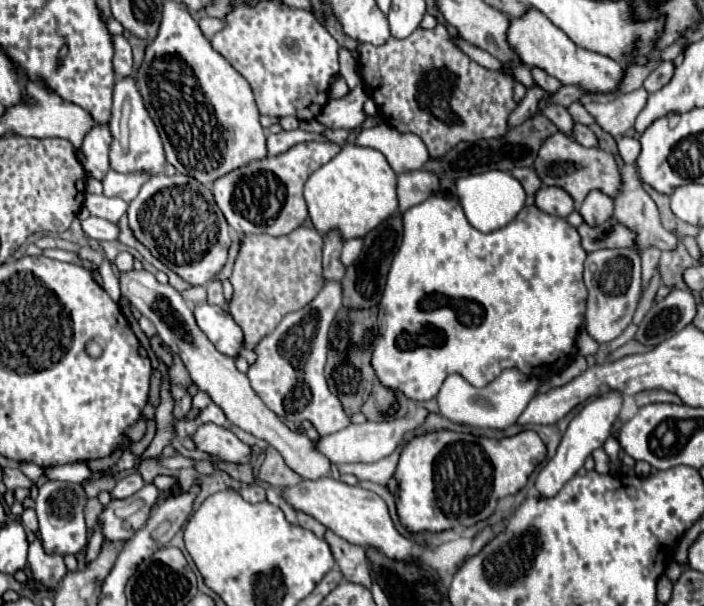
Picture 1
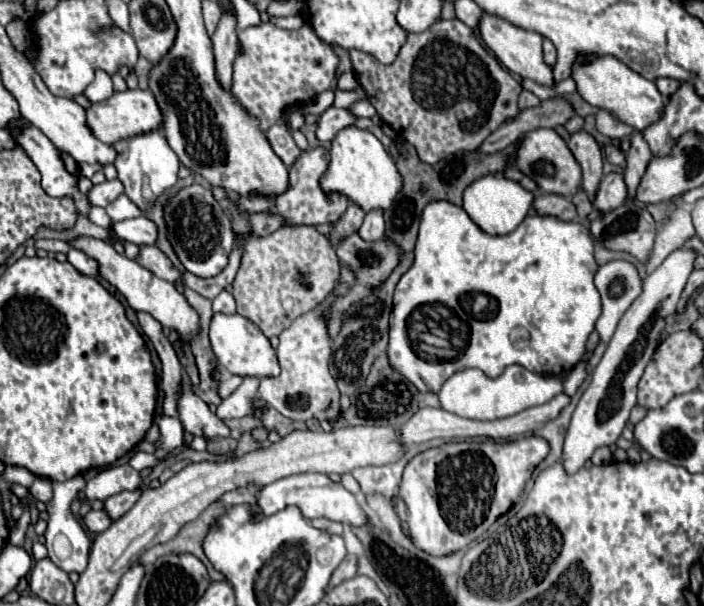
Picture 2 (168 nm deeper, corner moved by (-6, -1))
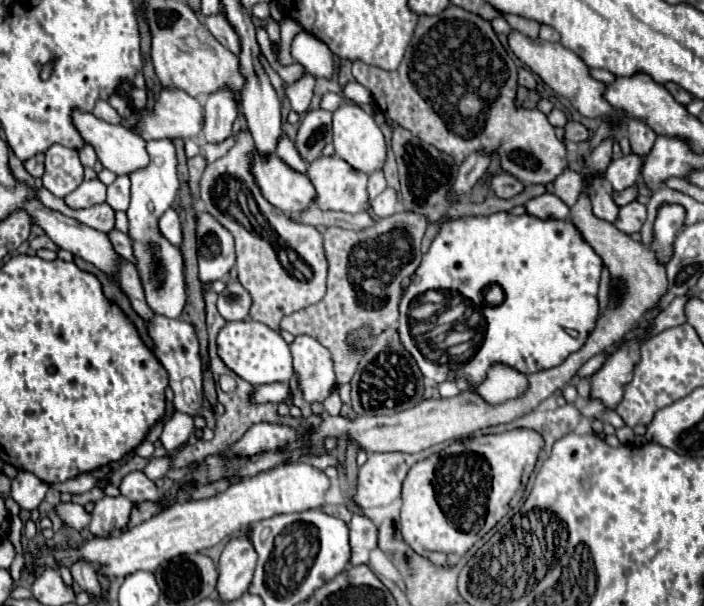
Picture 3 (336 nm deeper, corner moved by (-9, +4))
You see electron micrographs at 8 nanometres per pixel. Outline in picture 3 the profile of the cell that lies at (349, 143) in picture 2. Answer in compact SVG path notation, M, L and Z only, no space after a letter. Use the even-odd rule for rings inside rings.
M344 102L336 112L334 112L334 122L332 122L332 132L334 132L334 150L336 156L346 160L354 170L364 172L372 176L374 172L384 168L386 162L386 142L384 136L376 124L376 120L366 114L360 106Z

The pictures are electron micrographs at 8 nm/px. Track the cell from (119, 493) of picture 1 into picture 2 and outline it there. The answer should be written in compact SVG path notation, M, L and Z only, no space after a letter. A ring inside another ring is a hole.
M123 491L123 493L117 493L113 497L107 497L103 501L103 511L115 521L135 505L139 495L141 495L141 491Z

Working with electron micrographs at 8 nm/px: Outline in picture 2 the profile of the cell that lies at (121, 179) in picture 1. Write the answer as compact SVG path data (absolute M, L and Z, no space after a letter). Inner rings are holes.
M113 179L113 181L105 181L101 185L93 185L89 191L87 191L87 199L89 199L89 205L91 207L107 207L113 199L117 199L119 195L123 193L123 185L119 179Z

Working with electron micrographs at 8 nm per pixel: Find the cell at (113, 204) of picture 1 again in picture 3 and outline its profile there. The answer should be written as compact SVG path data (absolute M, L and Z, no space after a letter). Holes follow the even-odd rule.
M118 176L110 186L108 186L108 200L106 200L114 210L128 210L130 204L130 180L128 176Z

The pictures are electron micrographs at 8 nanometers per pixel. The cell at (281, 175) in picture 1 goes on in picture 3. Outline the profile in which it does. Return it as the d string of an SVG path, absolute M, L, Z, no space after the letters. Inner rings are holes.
M320 156L308 166L308 178L316 188L314 204L320 210L340 210L340 212L364 212L368 210L368 196L366 196L366 182L368 176L362 176L362 172L354 172L350 164L346 164L338 156Z

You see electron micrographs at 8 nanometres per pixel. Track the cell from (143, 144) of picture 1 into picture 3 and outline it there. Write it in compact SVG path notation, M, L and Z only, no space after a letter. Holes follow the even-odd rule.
M150 140L146 142L146 152L150 156L150 164L146 168L128 174L132 182L132 200L130 200L130 208L126 210L130 222L128 236L134 240L134 256L138 256L136 268L140 272L148 306L160 316L178 318L186 302L182 254L178 246L170 244L168 240L162 240L162 236L158 236L158 228L154 228L158 216L162 216L162 212L166 212L166 208L170 208L176 200L180 188L178 158L172 140Z

